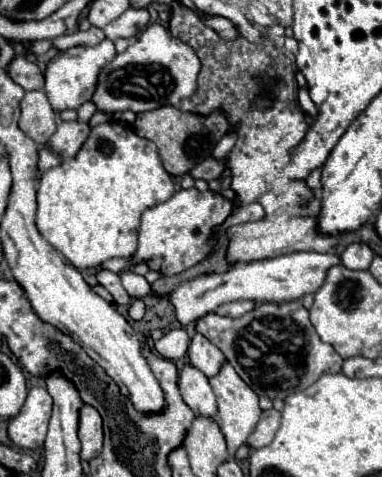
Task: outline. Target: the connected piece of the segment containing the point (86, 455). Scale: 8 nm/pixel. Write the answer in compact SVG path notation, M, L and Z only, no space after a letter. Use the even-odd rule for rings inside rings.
M83 405L79 411L79 441L83 461L89 461L101 453L103 447L101 415L89 405Z

